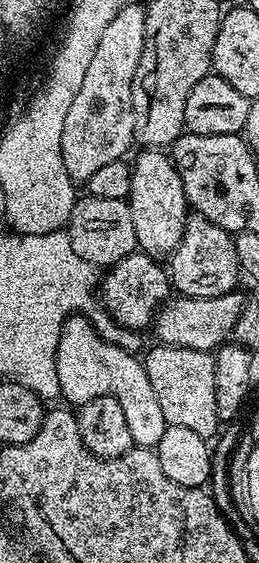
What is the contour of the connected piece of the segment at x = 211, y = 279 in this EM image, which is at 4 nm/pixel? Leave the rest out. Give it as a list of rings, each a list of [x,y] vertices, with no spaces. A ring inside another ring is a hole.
[[[195,214],[189,215],[184,237],[180,245],[172,252],[170,263],[172,263],[171,287],[185,296],[189,292],[214,292],[212,298],[221,297],[220,288],[228,290],[228,284],[236,288],[237,284],[232,281],[232,276],[238,280],[242,276],[240,263],[236,257],[236,242],[233,233],[222,230],[222,226]],[[204,272],[208,272],[208,276],[204,276]]]

